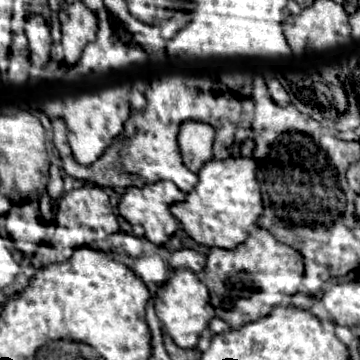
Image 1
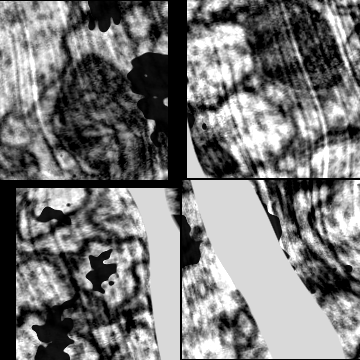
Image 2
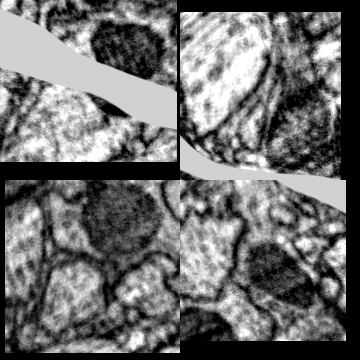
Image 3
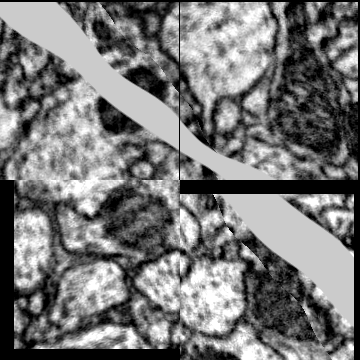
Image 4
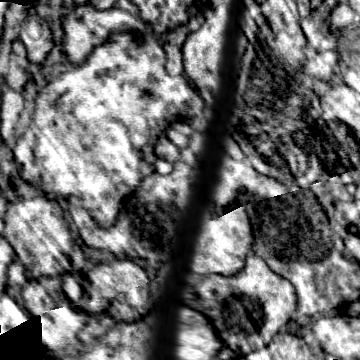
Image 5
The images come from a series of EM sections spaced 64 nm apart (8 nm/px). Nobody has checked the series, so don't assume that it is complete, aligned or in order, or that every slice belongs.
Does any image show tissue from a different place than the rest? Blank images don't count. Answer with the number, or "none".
none

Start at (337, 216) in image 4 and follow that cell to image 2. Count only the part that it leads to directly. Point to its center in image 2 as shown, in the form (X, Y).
(359, 43)

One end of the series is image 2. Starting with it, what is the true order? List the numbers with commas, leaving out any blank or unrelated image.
2, 1, 5, 4, 3

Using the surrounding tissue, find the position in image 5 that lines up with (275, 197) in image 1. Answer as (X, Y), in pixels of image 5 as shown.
(262, 227)

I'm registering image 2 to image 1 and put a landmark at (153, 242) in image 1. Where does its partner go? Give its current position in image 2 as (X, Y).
(114, 312)

